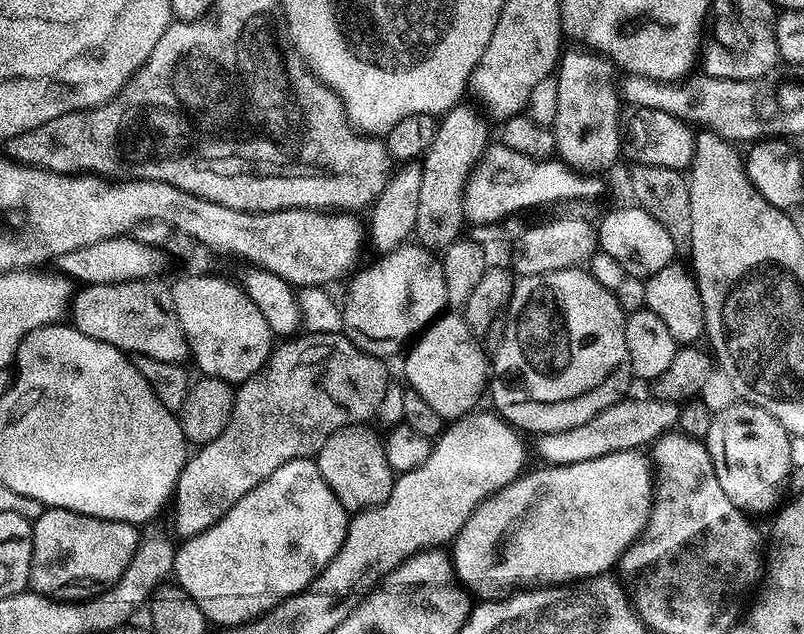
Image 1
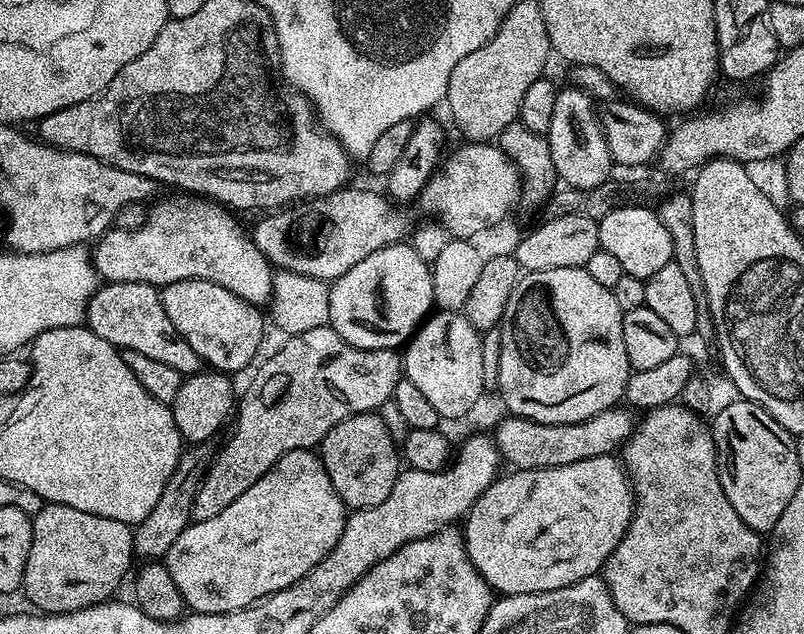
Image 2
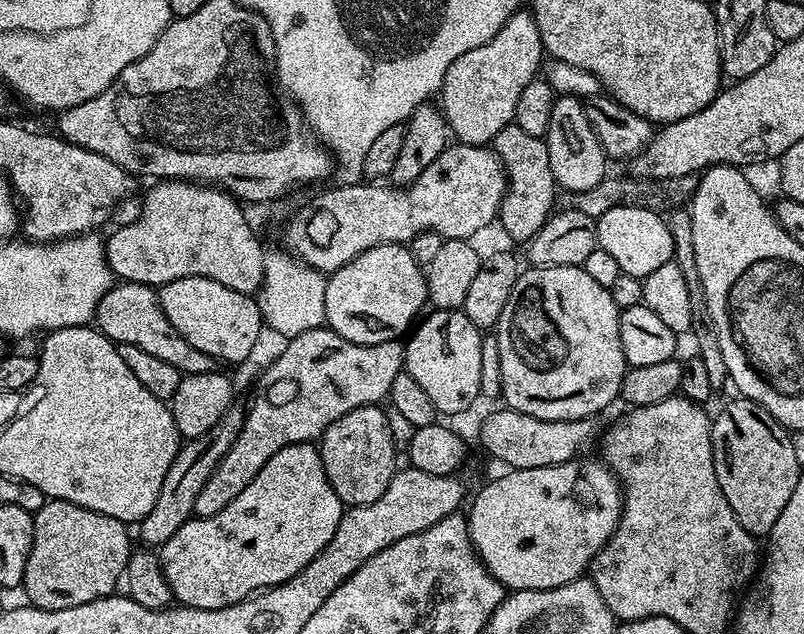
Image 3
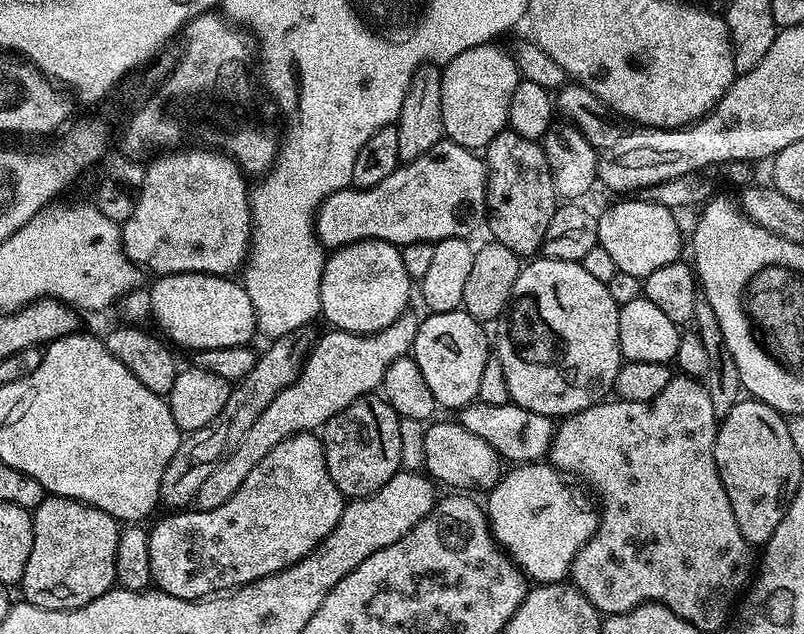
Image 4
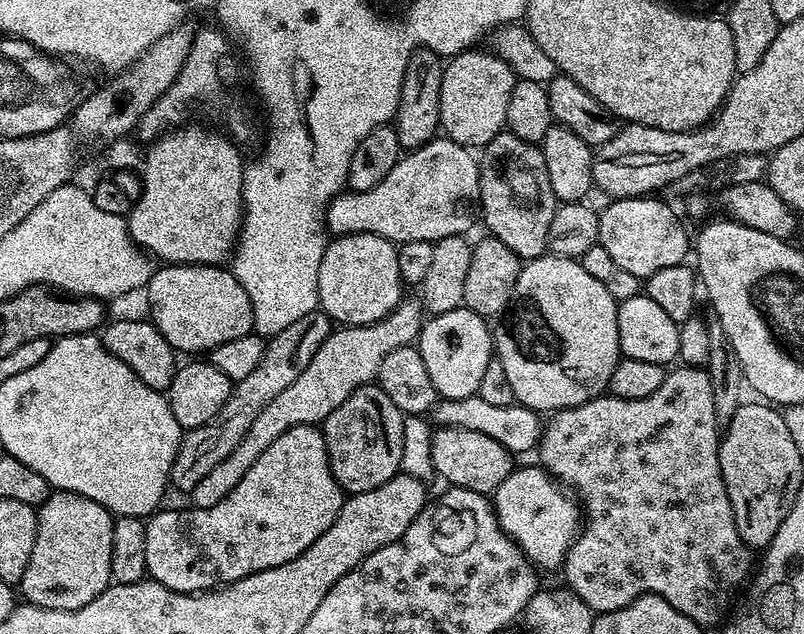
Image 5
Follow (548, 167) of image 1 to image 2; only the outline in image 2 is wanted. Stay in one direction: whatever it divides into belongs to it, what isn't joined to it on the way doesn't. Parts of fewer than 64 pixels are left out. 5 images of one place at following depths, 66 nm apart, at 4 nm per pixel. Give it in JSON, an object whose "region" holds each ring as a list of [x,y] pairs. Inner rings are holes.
{"region":[[[468,142],[443,164],[429,178],[424,187],[422,200],[428,203],[432,212],[437,212],[439,221],[456,238],[476,238],[479,232],[492,228],[512,207],[522,193],[522,177],[520,171],[512,163],[512,159],[499,146],[492,142]]]}

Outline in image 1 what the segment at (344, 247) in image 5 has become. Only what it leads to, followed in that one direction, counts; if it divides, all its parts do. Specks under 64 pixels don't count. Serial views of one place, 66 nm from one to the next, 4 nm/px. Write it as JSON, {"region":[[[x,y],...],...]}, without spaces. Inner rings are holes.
{"region":[[[405,242],[393,252],[383,253],[376,258],[380,260],[360,273],[357,271],[347,281],[348,293],[344,300],[342,296],[344,328],[356,347],[371,355],[388,358],[391,352],[399,350],[403,340],[411,341],[445,311],[448,299],[444,265],[432,256],[435,255],[429,249],[415,242]]]}

